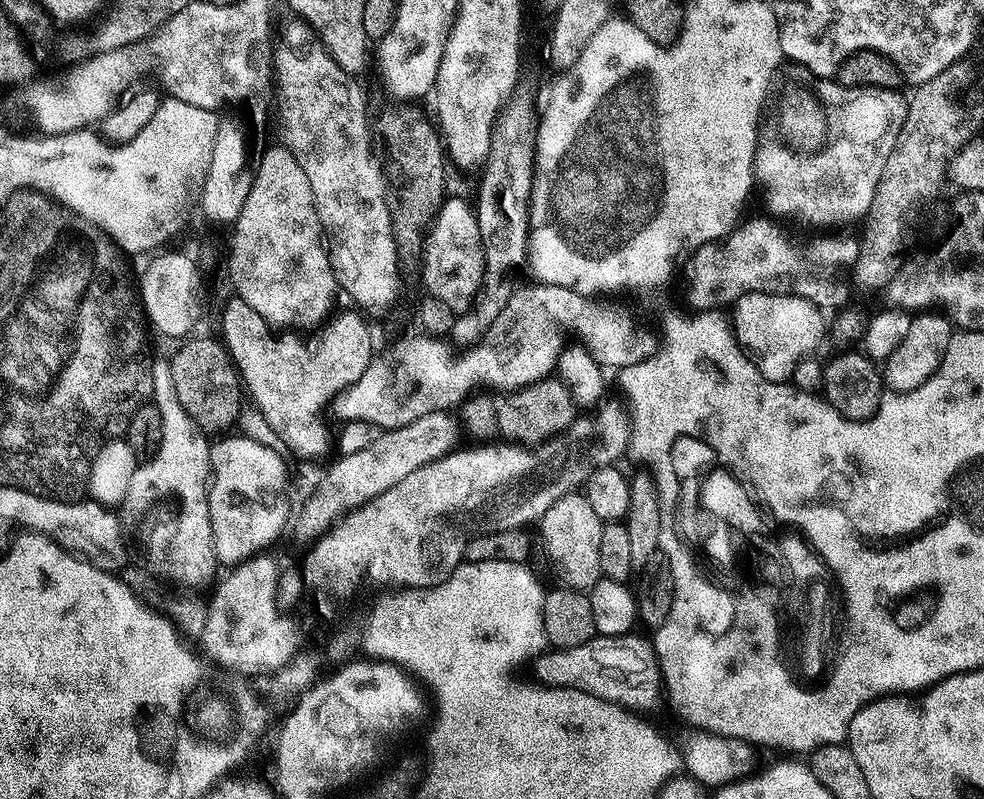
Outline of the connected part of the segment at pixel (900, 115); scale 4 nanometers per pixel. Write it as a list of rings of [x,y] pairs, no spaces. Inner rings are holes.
[[[860,86],[855,89],[852,96],[852,108],[839,108],[836,104],[828,104],[823,108],[819,100],[806,88],[788,88],[780,96],[776,104],[776,113],[765,119],[759,125],[756,137],[756,153],[754,154],[755,183],[758,185],[758,192],[764,195],[764,204],[769,208],[773,217],[781,221],[793,220],[796,224],[805,224],[808,228],[840,228],[843,224],[852,224],[863,221],[870,210],[870,202],[874,202],[874,190],[878,190],[878,178],[882,178],[882,166],[886,166],[886,158],[890,158],[890,150],[894,150],[894,142],[902,130],[904,120],[908,117],[908,103],[906,96],[896,92],[895,87],[873,88]]]

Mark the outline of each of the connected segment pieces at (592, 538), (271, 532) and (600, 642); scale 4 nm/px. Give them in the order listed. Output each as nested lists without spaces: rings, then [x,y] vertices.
[[[573,490],[558,498],[550,510],[540,517],[538,527],[544,538],[544,548],[548,551],[548,560],[552,568],[561,576],[567,587],[577,590],[589,590],[602,577],[601,543],[605,521],[600,520],[584,494]]]
[[[225,435],[212,444],[212,475],[208,490],[216,558],[221,565],[227,566],[238,565],[268,550],[280,535],[280,539],[285,535],[290,523],[290,468],[284,465],[283,458],[270,445],[251,440],[248,436],[232,435]]]
[[[597,634],[582,642],[582,646],[547,651],[539,657],[540,672],[548,679],[545,681],[553,685],[578,688],[603,700],[609,700],[612,704],[618,704],[621,708],[648,714],[660,700],[662,664],[657,657],[653,641],[634,635]]]

